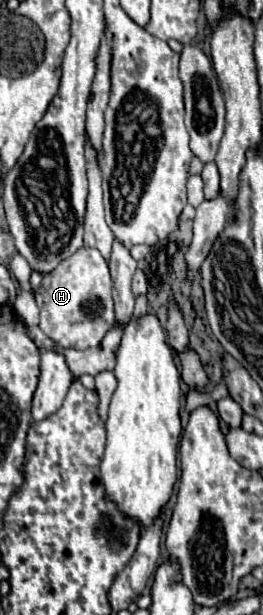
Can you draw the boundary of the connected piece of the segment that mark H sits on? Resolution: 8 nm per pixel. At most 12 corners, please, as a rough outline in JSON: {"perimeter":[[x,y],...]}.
{"perimeter":[[79,249],[45,275],[41,331],[97,347],[113,325],[109,267]]}

